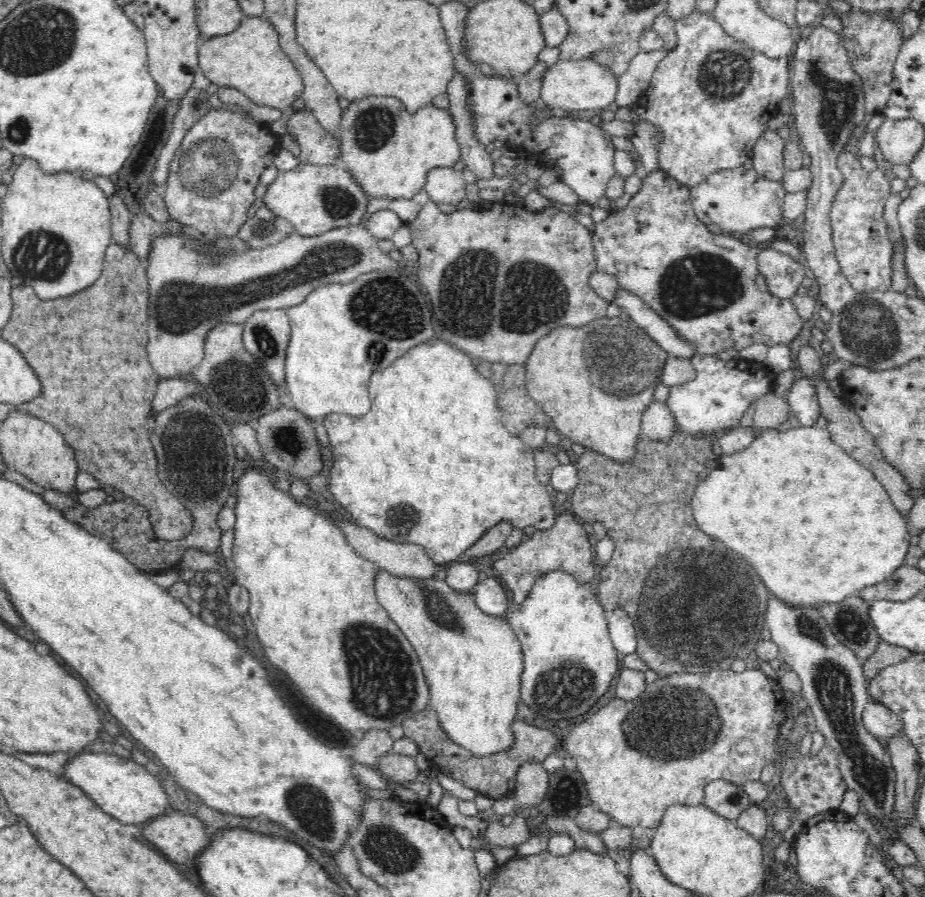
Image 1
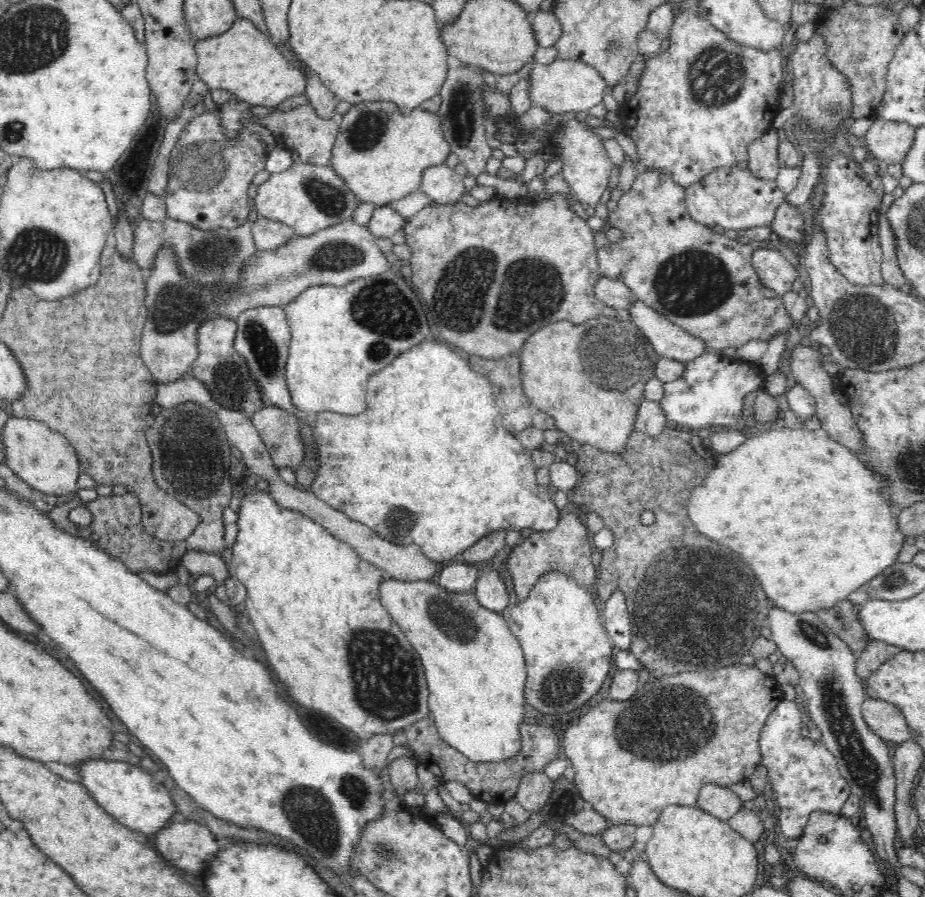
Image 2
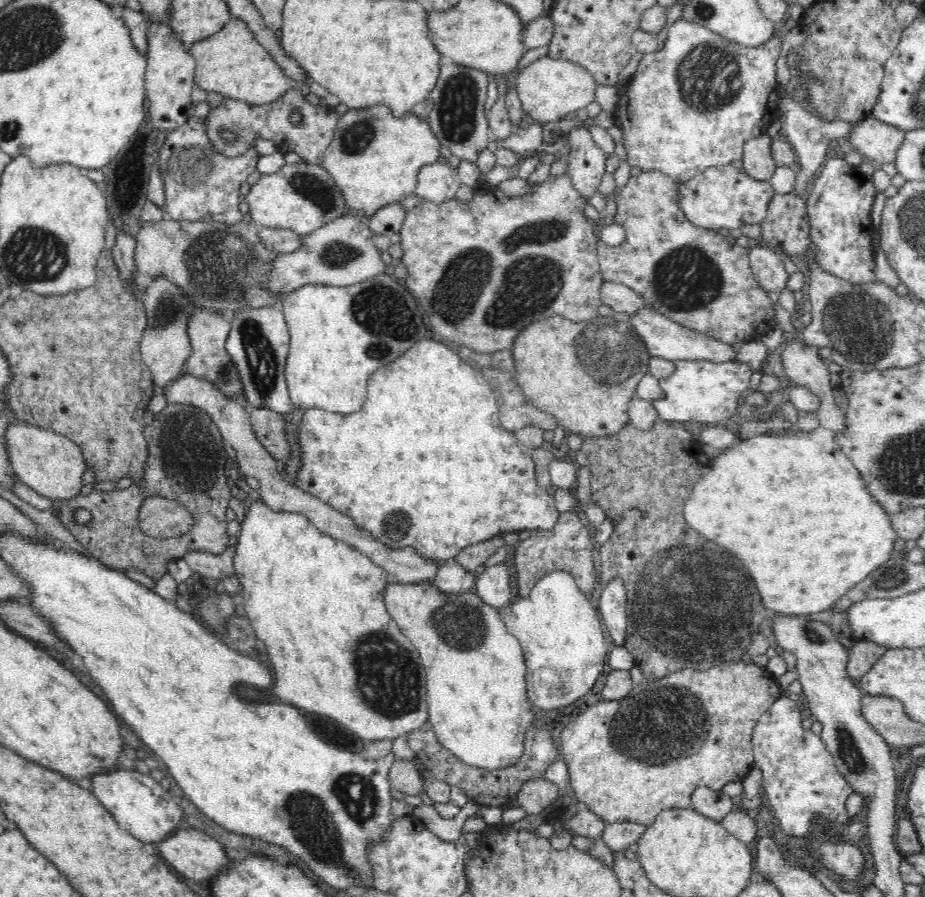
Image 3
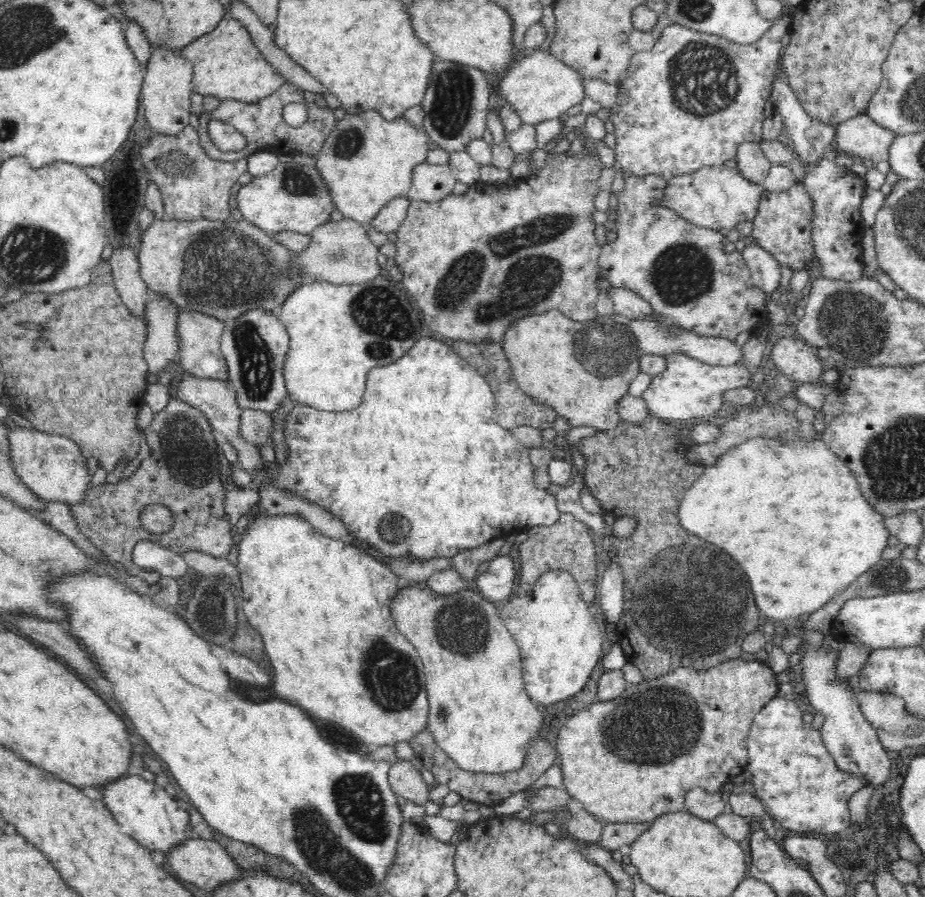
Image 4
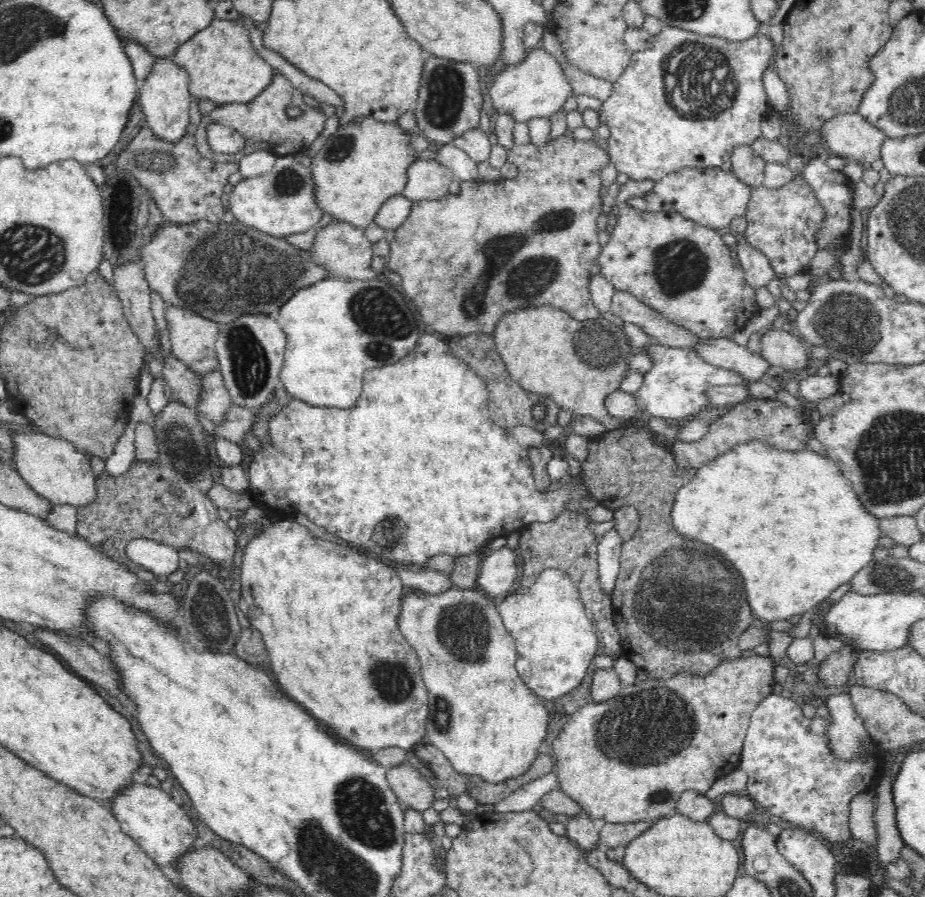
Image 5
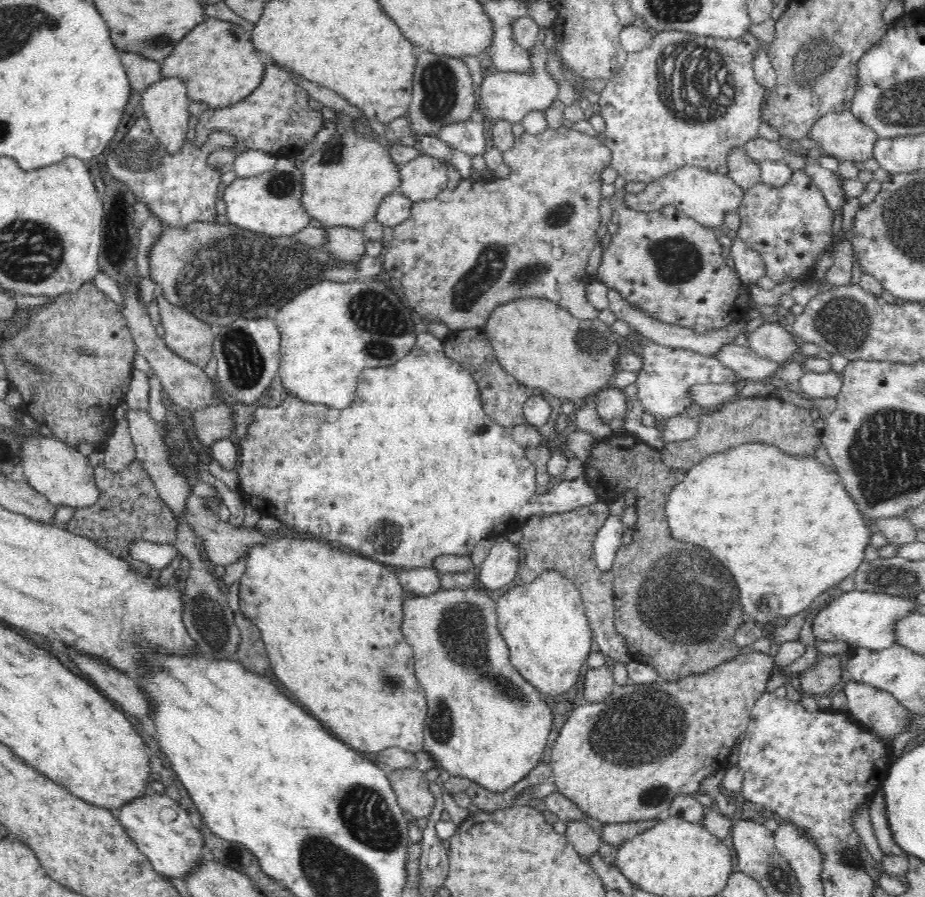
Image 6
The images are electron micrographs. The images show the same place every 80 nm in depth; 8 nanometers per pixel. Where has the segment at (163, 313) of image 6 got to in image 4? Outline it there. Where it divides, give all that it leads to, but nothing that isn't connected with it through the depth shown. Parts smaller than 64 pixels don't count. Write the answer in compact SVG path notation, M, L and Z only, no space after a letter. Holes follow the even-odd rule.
M178 310L178 326L176 326L181 343L178 363L186 374L198 378L215 378L228 380L226 360L220 349L220 340L224 331L224 321L198 311Z

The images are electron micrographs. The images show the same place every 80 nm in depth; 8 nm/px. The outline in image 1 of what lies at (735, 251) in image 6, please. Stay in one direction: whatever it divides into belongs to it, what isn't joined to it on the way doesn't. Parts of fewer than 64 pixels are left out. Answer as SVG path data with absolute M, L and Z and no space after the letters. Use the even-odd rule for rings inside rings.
M762 249L755 258L758 272L763 274L769 292L778 298L790 299L806 278L806 268L799 260L792 259L775 249Z

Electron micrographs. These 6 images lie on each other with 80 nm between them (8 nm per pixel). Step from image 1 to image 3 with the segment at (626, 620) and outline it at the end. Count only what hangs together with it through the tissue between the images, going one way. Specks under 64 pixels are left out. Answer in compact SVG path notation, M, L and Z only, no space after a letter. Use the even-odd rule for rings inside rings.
M620 575L602 588L599 608L614 644L622 646L626 638L626 587Z

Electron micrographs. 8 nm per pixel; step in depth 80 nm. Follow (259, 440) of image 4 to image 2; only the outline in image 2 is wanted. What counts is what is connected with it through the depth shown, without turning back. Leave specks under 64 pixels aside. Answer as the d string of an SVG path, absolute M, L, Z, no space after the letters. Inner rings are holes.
M264 407L254 412L251 421L271 454L276 468L294 471L304 464L306 444L294 414L280 407Z

